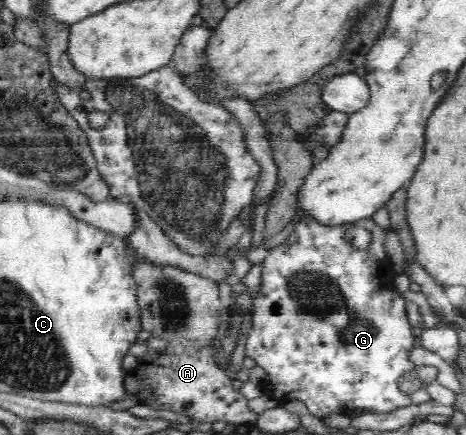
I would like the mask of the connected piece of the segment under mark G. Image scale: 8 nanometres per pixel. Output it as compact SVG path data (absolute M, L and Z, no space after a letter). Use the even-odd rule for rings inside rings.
M304 215L295 225L293 232L288 236L285 242L269 251L263 260L262 282L258 294L252 302L252 328L246 341L245 356L251 357L256 361L258 367L264 369L266 376L261 385L264 395L268 395L279 402L294 401L298 399L303 401L308 411L323 419L330 413L339 413L340 415L352 416L354 407L370 413L390 413L400 407L408 405L420 405L431 401L431 395L424 387L417 388L416 391L405 393L399 386L399 379L403 373L414 370L415 364L410 361L410 350L414 345L413 328L408 322L406 316L406 300L394 289L388 289L390 279L386 275L386 267L390 267L386 251L384 250L384 241L386 241L386 228L378 226L372 218L364 218L358 221L327 225L316 222L312 216ZM350 227L364 227L370 231L372 240L366 249L357 249L354 245L348 243L344 238L346 231Z

